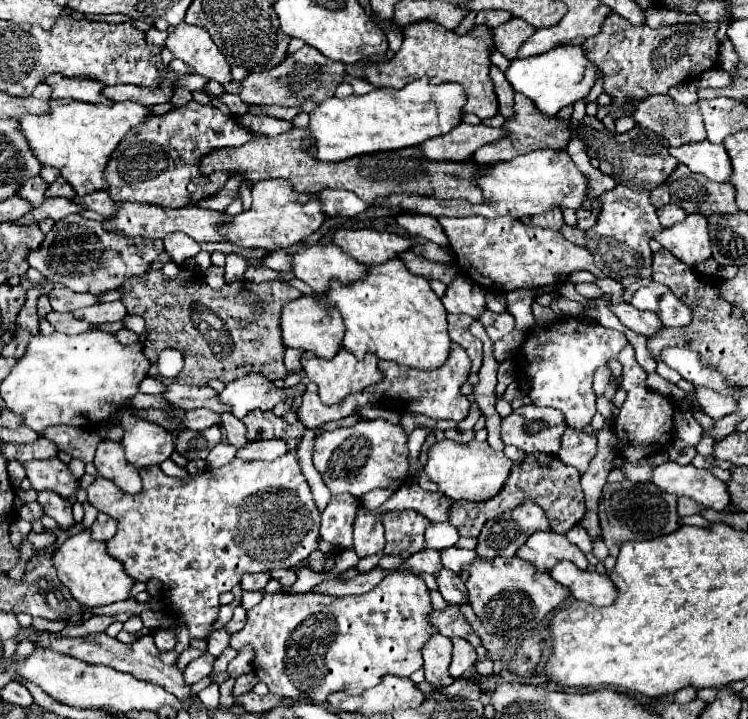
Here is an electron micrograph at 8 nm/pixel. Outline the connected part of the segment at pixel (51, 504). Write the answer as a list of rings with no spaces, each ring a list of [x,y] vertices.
[[[37,491],[37,501],[45,507],[45,513],[59,523],[61,529],[69,529],[75,523],[69,499],[55,495],[53,491]]]

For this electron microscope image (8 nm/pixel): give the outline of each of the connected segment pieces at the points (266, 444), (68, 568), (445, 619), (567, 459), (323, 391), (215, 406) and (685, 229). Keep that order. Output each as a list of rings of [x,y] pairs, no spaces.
[[[281,439],[275,441],[251,441],[245,447],[237,449],[235,457],[241,457],[243,461],[255,461],[255,459],[265,459],[265,461],[273,461],[277,459],[277,455],[287,453],[287,447]]]
[[[79,531],[71,535],[51,557],[53,567],[57,569],[59,581],[71,591],[73,599],[87,607],[101,607],[109,603],[117,603],[129,597],[129,589],[133,587],[133,579],[125,575],[123,563],[113,559],[105,551],[105,543],[93,541],[89,531]]]
[[[447,605],[445,609],[441,611],[431,611],[431,617],[429,617],[429,623],[443,635],[447,637],[463,637],[467,641],[471,641],[473,647],[479,647],[481,641],[479,637],[475,635],[475,631],[471,629],[471,625],[467,623],[467,619],[463,617],[463,613],[459,611],[459,607],[455,605]]]
[[[567,427],[557,457],[565,465],[575,467],[579,473],[585,473],[589,461],[595,457],[595,449],[597,449],[595,435],[587,435],[583,431]]]
[[[341,349],[333,359],[325,361],[325,359],[317,359],[317,357],[309,357],[309,353],[303,353],[301,355],[301,365],[307,373],[307,377],[317,383],[319,387],[319,397],[325,405],[335,405],[339,403],[341,399],[345,399],[347,395],[353,395],[357,391],[363,391],[365,387],[369,385],[375,385],[383,379],[381,371],[377,369],[377,355],[373,353],[367,353],[363,359],[357,359],[353,353]]]
[[[173,383],[167,387],[167,391],[163,393],[163,397],[179,409],[199,409],[199,407],[207,407],[215,413],[225,413],[229,411],[229,407],[225,407],[225,403],[221,403],[217,399],[217,391],[213,391],[211,387],[195,387],[195,385],[179,385]]]
[[[691,213],[685,221],[675,223],[673,227],[661,229],[653,235],[665,249],[669,249],[683,263],[695,265],[711,257],[711,243],[707,233],[707,219],[703,215]]]

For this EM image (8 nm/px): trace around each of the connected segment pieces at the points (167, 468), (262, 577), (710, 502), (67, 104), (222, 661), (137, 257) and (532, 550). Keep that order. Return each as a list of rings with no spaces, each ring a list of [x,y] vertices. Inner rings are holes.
[[[170,458],[161,463],[160,468],[165,475],[169,475],[170,477],[175,477],[178,479],[186,479],[188,477],[188,473],[185,468],[179,467]]]
[[[251,573],[251,575],[243,575],[241,587],[243,587],[243,591],[263,591],[263,587],[267,585],[269,579],[271,579],[269,573]]]
[[[673,461],[661,463],[653,467],[651,481],[665,493],[673,493],[677,497],[691,497],[699,505],[723,511],[729,505],[729,493],[723,481],[713,477],[705,469],[697,469],[693,465],[677,465]]]
[[[53,99],[49,113],[45,115],[23,115],[19,117],[19,131],[27,139],[33,155],[41,163],[55,167],[63,179],[75,189],[77,197],[105,189],[103,169],[109,155],[117,147],[119,139],[137,123],[141,123],[151,111],[139,103],[113,103],[113,105],[91,105],[73,99]]]
[[[230,646],[217,657],[213,666],[213,674],[218,674],[227,670],[229,663],[237,656],[238,651],[235,651]]]
[[[69,215],[55,223],[55,227],[45,235],[39,249],[35,249],[29,255],[29,265],[37,269],[41,275],[45,275],[51,283],[61,283],[69,287],[75,293],[93,293],[101,295],[103,291],[111,291],[121,287],[121,283],[133,275],[143,275],[149,267],[149,263],[163,251],[163,243],[159,239],[139,239],[139,243],[129,243],[127,239],[121,239],[121,235],[109,235],[99,223],[93,227],[93,221],[83,219],[79,215]]]
[[[535,531],[523,547],[519,547],[517,557],[529,561],[541,571],[549,571],[557,559],[569,559],[579,569],[585,569],[589,563],[577,547],[573,547],[565,535],[557,535],[555,531]]]

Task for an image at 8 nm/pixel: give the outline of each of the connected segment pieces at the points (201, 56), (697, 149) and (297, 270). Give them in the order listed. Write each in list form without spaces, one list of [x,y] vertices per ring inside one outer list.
[[[181,21],[165,39],[165,47],[181,61],[185,61],[195,75],[201,75],[209,81],[221,85],[231,81],[229,63],[211,41],[209,33],[203,27],[189,25]]]
[[[707,139],[691,141],[679,147],[669,147],[669,153],[685,163],[691,171],[697,171],[711,181],[727,181],[731,175],[731,161],[723,145],[715,145]]]
[[[301,243],[299,251],[291,253],[289,259],[293,275],[305,281],[313,291],[325,291],[329,279],[357,281],[365,275],[365,265],[345,255],[333,243]]]

